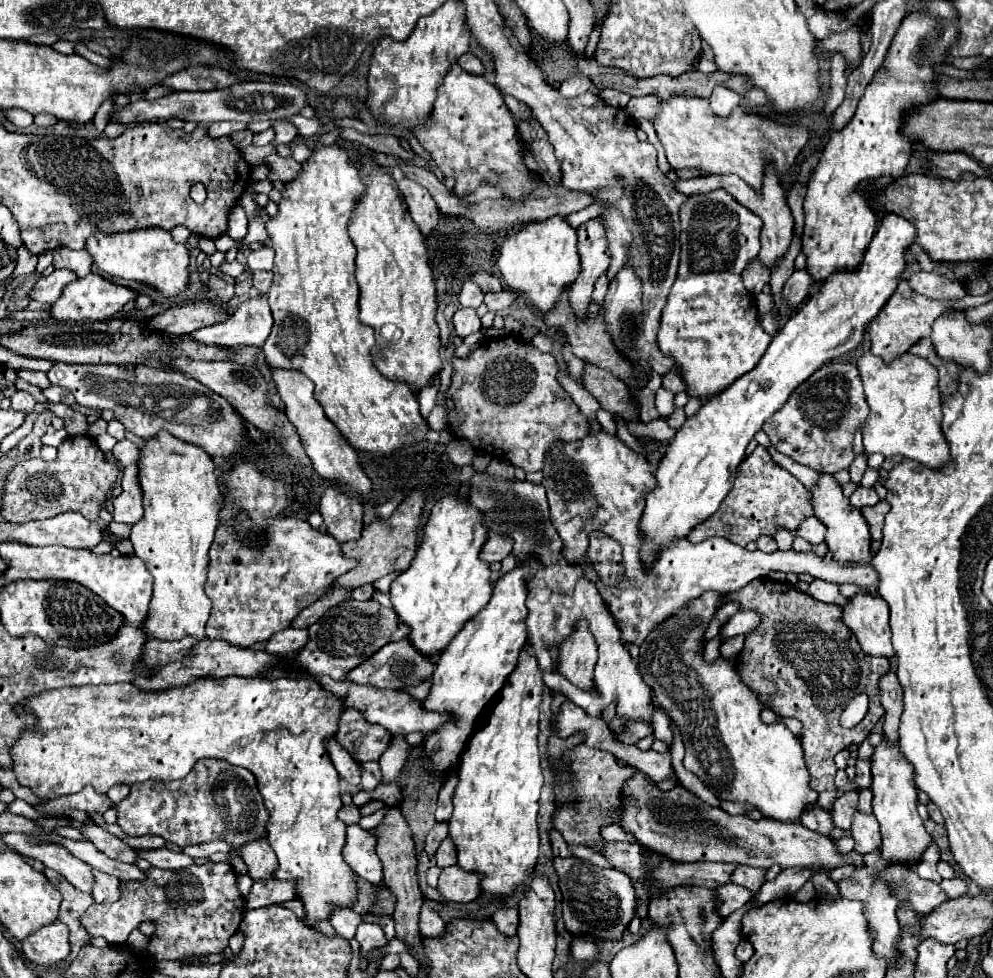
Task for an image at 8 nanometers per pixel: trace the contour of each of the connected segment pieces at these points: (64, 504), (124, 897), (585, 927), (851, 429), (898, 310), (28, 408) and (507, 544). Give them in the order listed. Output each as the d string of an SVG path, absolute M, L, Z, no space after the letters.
M69 436L59 448L59 454L53 462L45 462L43 458L33 458L19 462L13 472L7 476L3 502L1 502L1 514L7 522L29 522L29 520L45 520L53 518L61 512L79 512L87 520L99 520L99 512L105 510L109 490L113 482L117 480L119 468L117 464L111 464L105 460L105 454L99 450L95 440L87 436Z
M211 862L205 866L195 864L193 868L181 872L169 870L149 870L145 882L123 882L121 898L113 904L93 904L83 916L81 924L85 930L95 938L103 936L109 944L125 944L127 936L133 928L137 928L145 920L153 920L157 930L149 942L149 954L155 960L183 960L185 956L199 956L199 954L217 954L229 944L229 938L237 932L241 916L245 914L245 900L237 890L237 876L233 868L225 862Z
M553 858L553 868L559 876L559 890L563 894L561 912L567 930L571 934L591 934L599 940L619 940L635 912L631 880L617 870L599 868L579 858Z
M831 362L805 380L797 392L789 396L785 408L775 412L763 424L763 430L777 452L817 472L835 474L839 470L847 470L855 460L853 436L863 428L867 416L869 406L863 394L859 370L853 364Z
M899 280L899 286L895 294L889 298L889 302L883 306L883 310L875 316L873 322L869 322L867 332L871 336L871 352L875 356L881 356L885 364L891 364L897 356L909 352L909 348L919 342L925 336L931 336L933 322L939 318L939 314L951 304L943 300L929 300L927 296L921 296L911 290L907 280Z
M17 392L13 398L11 398L11 408L13 410L19 410L19 412L25 412L25 414L31 414L33 412L33 406L35 406L35 400L29 392Z
M491 532L483 550L481 550L481 558L489 564L493 562L501 562L507 554L511 554L513 550L513 540L511 536L505 536L505 534L497 534L497 532Z

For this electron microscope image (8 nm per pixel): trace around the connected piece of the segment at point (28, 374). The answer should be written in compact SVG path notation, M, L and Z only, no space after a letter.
M19 370L19 372L17 372L17 376L19 376L21 380L25 380L25 382L29 382L29 384L33 384L33 386L39 386L41 390L45 390L45 388L49 388L49 386L51 386L51 384L49 384L49 380L47 380L47 376L45 376L45 372Z

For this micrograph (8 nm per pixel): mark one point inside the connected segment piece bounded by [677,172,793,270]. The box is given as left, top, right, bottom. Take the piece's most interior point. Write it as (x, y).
(771, 206)

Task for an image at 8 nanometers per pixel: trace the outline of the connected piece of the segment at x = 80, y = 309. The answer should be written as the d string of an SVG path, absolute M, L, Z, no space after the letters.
M87 274L85 278L75 280L73 284L65 286L65 292L61 294L61 298L51 306L51 314L57 320L65 320L65 322L83 322L83 320L107 320L111 318L115 312L123 310L123 306L127 302L133 302L139 296L139 292L113 284L109 280L105 280L99 274Z

